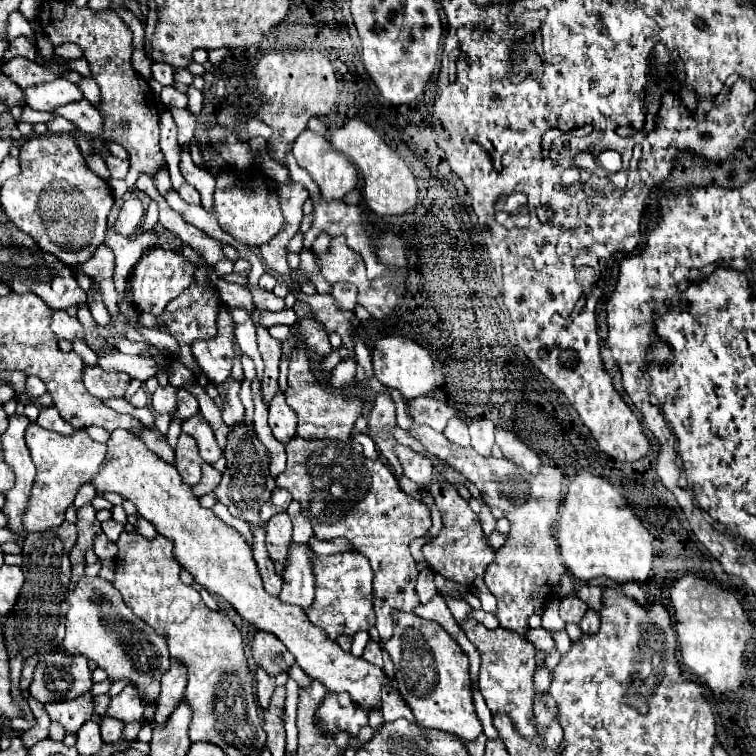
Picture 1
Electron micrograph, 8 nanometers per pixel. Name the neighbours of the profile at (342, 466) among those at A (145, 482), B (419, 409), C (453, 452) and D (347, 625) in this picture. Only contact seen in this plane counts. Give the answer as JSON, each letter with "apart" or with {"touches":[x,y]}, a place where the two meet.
{"A":"apart","B":"apart","C":"apart","D":{"touches":[372,581]}}

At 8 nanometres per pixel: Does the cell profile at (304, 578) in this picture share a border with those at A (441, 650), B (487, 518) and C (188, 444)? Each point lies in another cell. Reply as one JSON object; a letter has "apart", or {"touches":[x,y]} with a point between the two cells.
{"A":"apart","B":"apart","C":"apart"}

